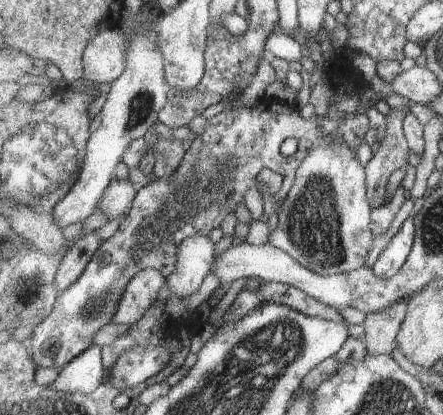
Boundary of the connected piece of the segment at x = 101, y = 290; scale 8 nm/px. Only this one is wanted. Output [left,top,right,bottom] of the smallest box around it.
[28,100,371,368]

